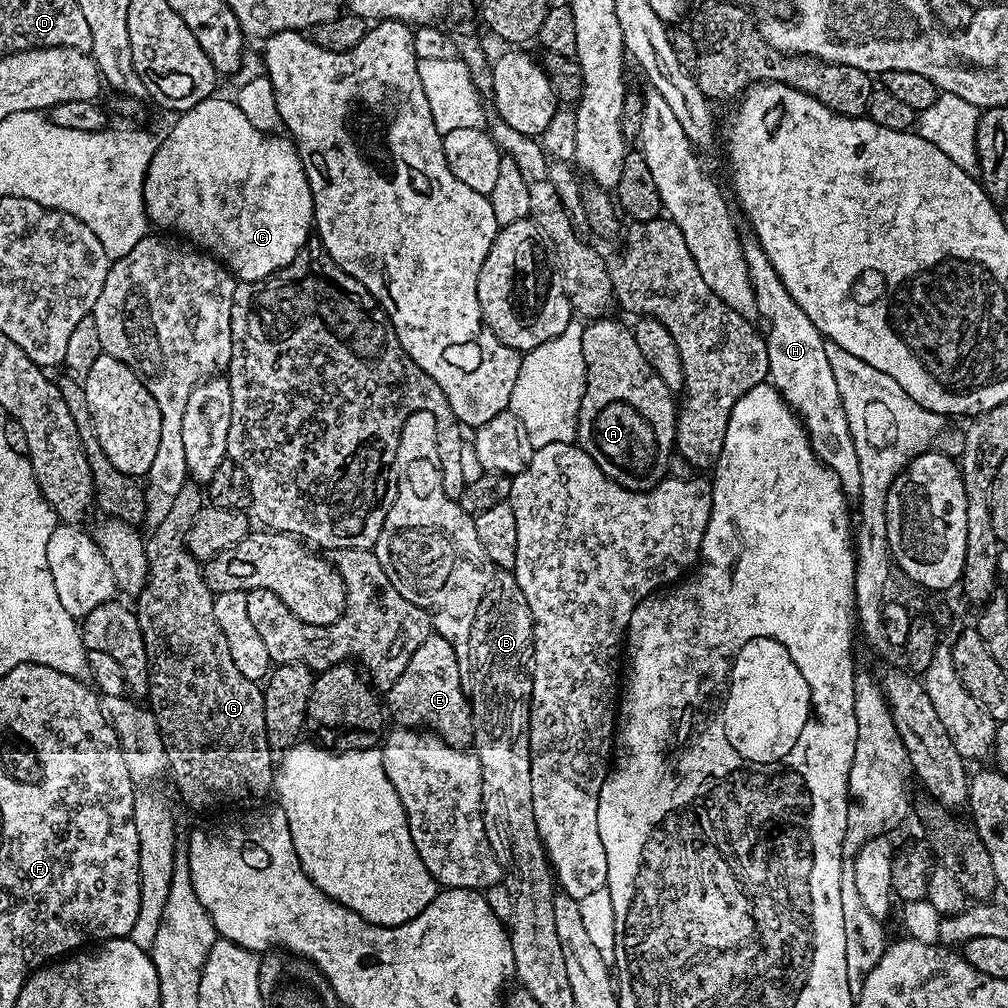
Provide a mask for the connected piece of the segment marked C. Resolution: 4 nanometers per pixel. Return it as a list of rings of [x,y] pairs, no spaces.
[[[205,102],[191,112],[179,113],[175,117],[176,125],[169,130],[168,137],[163,137],[160,140],[160,148],[150,162],[148,177],[144,180],[144,205],[148,210],[148,219],[153,225],[161,224],[162,227],[169,228],[169,230],[164,229],[169,233],[177,232],[177,234],[172,234],[183,238],[189,245],[215,256],[232,273],[237,281],[251,282],[254,280],[264,280],[268,276],[273,276],[278,270],[282,270],[292,259],[305,251],[307,244],[304,243],[308,240],[308,232],[310,236],[314,228],[310,182],[304,173],[304,167],[300,161],[296,145],[292,143],[291,139],[285,138],[280,134],[269,134],[262,130],[254,130],[254,126],[250,126],[250,122],[244,120],[244,115],[236,111],[235,103],[212,103]]]

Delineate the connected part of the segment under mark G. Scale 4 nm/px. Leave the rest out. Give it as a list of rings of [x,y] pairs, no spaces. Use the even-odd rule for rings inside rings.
[[[187,482],[168,501],[168,509],[160,520],[160,525],[144,541],[146,558],[148,559],[148,580],[140,595],[135,597],[134,611],[136,621],[142,630],[144,649],[148,659],[148,696],[152,713],[158,718],[160,733],[164,739],[164,749],[168,755],[168,772],[180,791],[180,796],[196,812],[208,812],[211,808],[224,808],[227,804],[248,804],[251,800],[260,800],[267,792],[274,788],[274,749],[268,744],[266,738],[266,718],[264,717],[264,693],[261,685],[255,680],[246,678],[238,666],[234,666],[234,658],[230,654],[230,646],[226,646],[226,634],[222,634],[222,626],[214,618],[214,594],[206,586],[204,570],[201,561],[195,560],[188,549],[188,531],[194,526],[194,518],[206,507],[206,496],[201,485],[195,482]]]

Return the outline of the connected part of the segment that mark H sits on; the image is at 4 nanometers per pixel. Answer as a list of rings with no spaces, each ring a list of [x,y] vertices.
[[[748,234],[741,239],[742,254],[750,270],[750,282],[754,286],[754,298],[759,319],[768,323],[766,339],[768,342],[768,380],[773,388],[780,391],[780,396],[786,401],[793,412],[800,418],[800,423],[808,432],[808,441],[812,444],[814,454],[838,478],[845,497],[859,497],[862,486],[862,470],[858,470],[858,450],[854,446],[854,438],[850,434],[850,426],[846,422],[846,410],[842,410],[842,394],[838,394],[838,381],[830,371],[830,358],[826,358],[826,341],[822,333],[806,318],[802,306],[790,298],[790,290],[782,286],[782,278],[778,278],[778,270],[766,258],[766,250],[756,240],[755,236]]]

